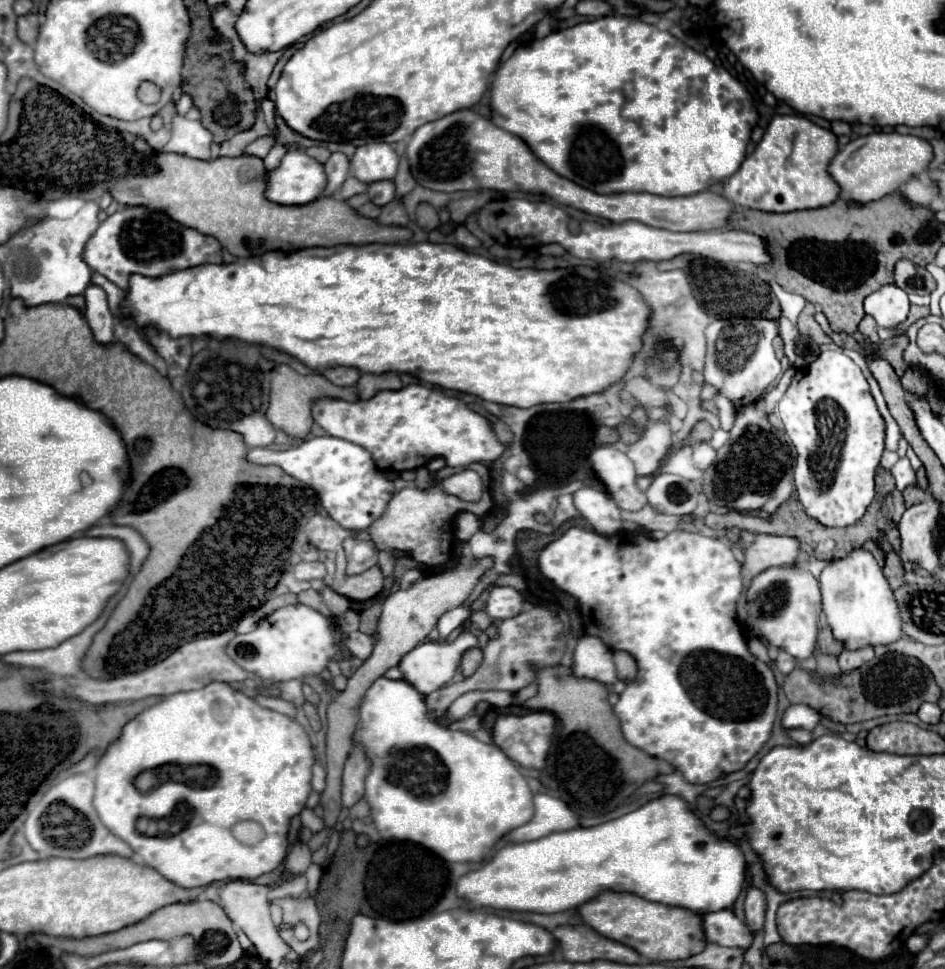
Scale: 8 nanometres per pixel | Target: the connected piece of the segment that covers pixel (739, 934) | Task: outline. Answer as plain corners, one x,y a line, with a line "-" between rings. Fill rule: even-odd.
731,910
703,914
703,920
705,936
709,942
715,942
719,946
737,946
741,950
747,950
753,944
751,930

